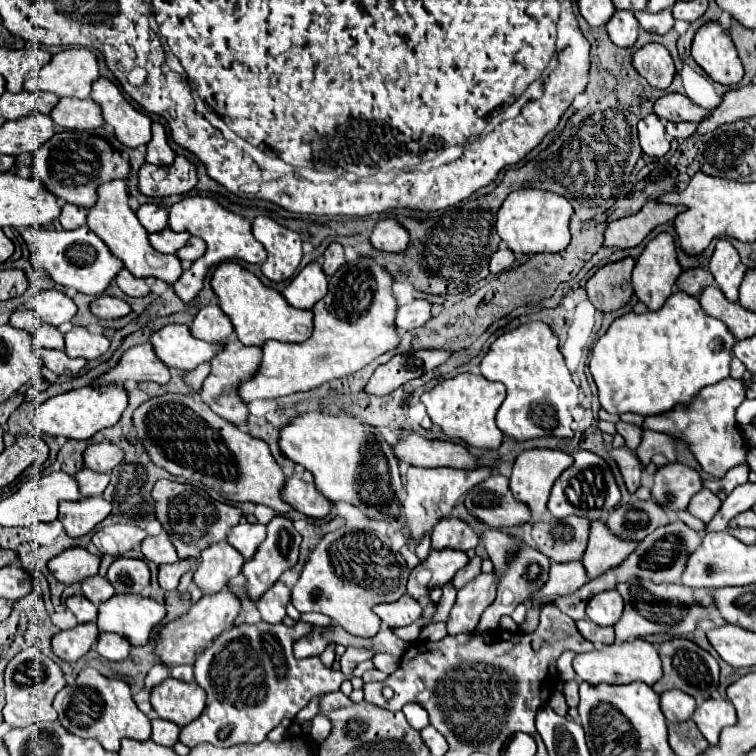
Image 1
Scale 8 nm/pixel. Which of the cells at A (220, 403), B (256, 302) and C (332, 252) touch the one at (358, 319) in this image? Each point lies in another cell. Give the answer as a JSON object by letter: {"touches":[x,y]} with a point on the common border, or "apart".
{"A":{"touches":[250,378]},"B":{"touches":[294,342]},"C":{"touches":[336,270]}}

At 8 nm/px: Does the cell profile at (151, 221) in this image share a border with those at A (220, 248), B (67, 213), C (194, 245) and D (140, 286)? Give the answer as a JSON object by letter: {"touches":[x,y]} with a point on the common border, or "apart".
{"A":{"touches":[167,217]},"B":"apart","C":"apart","D":"apart"}

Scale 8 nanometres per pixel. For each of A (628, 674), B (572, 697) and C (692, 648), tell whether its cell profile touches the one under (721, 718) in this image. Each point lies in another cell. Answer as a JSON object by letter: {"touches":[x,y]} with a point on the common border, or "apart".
{"A":"apart","B":"apart","C":{"touches":[706,699]}}

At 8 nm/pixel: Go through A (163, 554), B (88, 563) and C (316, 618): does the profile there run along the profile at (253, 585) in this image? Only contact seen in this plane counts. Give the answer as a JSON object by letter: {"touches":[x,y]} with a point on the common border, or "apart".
{"A":"apart","B":"apart","C":"apart"}

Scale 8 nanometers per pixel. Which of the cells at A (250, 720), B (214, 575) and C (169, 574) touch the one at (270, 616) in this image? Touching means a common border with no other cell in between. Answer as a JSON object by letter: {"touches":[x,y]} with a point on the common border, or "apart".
{"A":{"touches":[271,622]},"B":"apart","C":"apart"}

